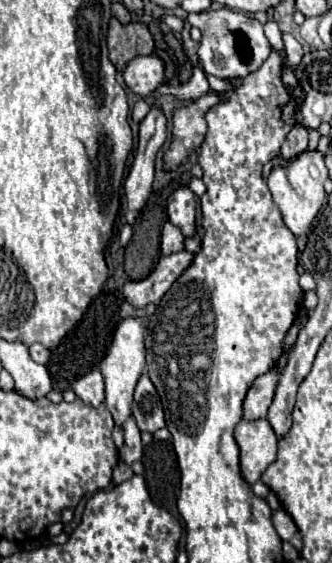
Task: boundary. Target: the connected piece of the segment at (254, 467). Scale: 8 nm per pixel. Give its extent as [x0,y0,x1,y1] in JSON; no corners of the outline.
[234,420,278,484]

